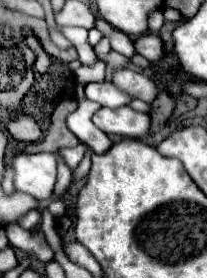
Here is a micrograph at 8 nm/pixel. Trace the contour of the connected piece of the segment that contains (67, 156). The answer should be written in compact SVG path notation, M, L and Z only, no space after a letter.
M80 143L78 147L66 147L66 149L60 149L58 153L64 159L64 163L74 171L78 167L78 163L82 161L82 157L84 157L84 145Z

